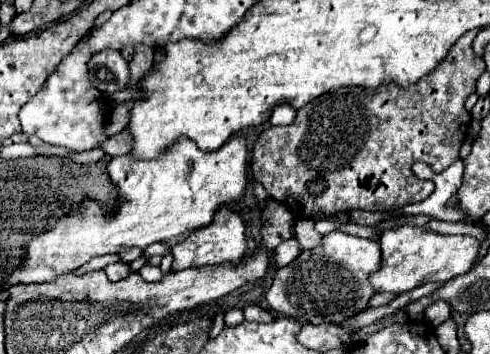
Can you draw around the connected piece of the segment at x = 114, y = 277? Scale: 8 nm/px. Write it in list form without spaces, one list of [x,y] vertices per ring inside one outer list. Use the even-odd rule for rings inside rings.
[[[110,263],[110,265],[104,267],[104,273],[106,273],[106,277],[110,281],[120,281],[120,279],[128,277],[132,271],[130,271],[130,267],[126,263]]]

